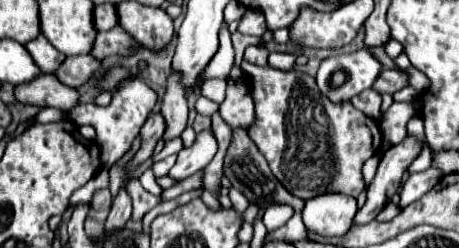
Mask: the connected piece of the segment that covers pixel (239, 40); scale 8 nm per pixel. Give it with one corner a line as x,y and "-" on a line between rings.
234,32
234,34
232,34
232,42
234,42
234,50
236,50
236,64
240,64
240,62
242,62
242,56
244,56
246,46
250,46
250,44
262,44
262,38
246,36
246,34

